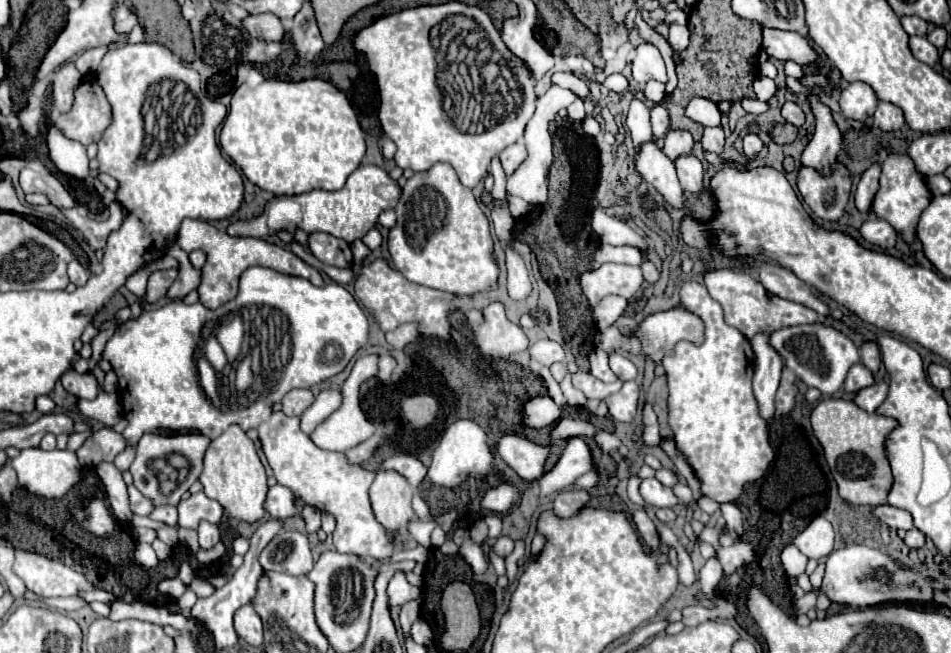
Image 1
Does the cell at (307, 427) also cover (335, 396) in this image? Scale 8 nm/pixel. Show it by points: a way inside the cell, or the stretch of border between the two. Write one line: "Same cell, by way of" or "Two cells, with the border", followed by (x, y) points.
Same cell, by way of (318, 411)

